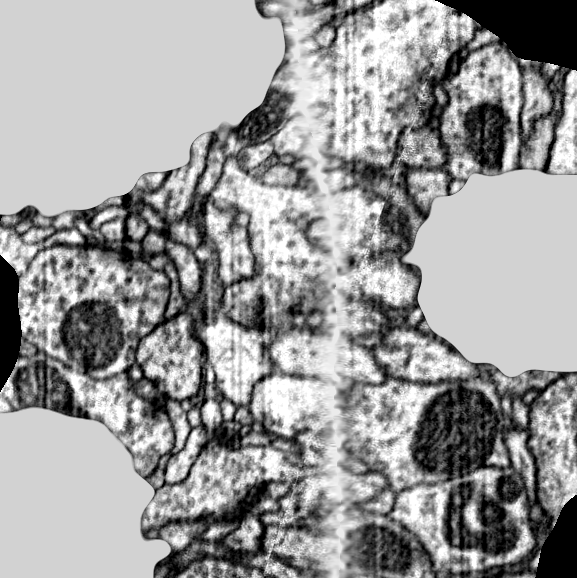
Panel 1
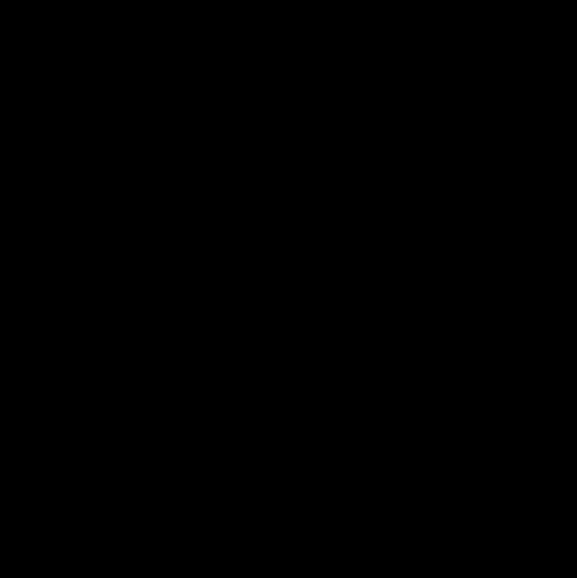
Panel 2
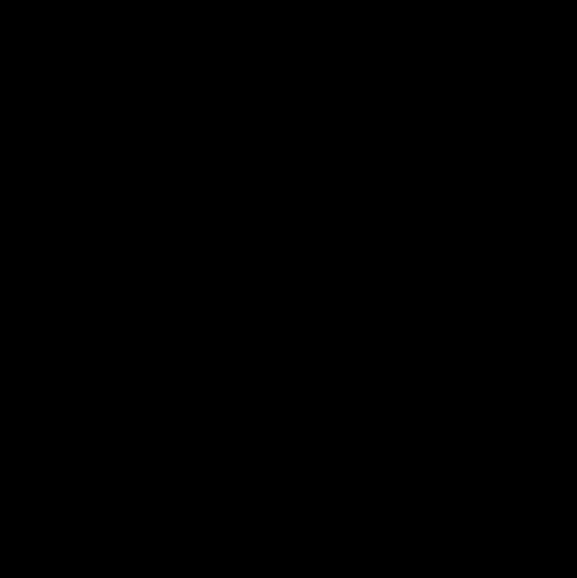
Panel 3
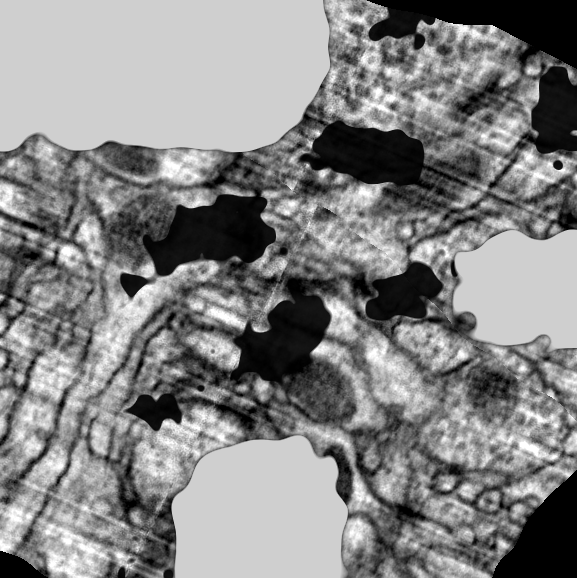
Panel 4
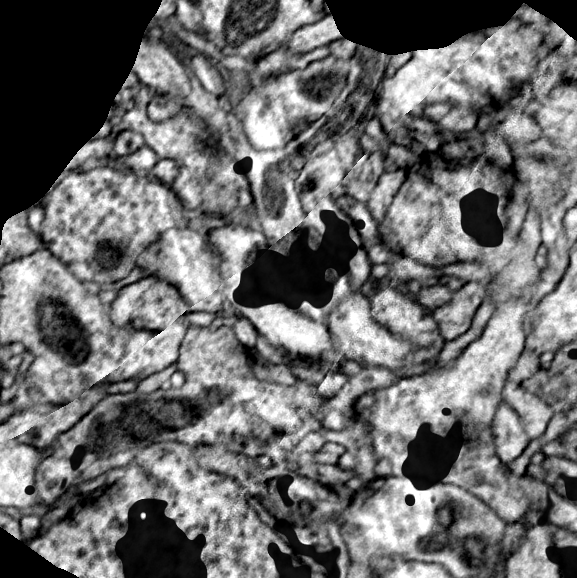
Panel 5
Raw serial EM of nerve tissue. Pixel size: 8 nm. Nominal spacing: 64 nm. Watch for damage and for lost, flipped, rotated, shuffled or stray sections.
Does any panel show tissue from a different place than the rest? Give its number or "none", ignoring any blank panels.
none

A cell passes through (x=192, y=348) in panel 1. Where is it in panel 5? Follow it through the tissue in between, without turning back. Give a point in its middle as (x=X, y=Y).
(x=150, y=304)

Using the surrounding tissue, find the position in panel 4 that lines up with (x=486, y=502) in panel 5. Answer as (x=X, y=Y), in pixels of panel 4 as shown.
(x=106, y=172)

